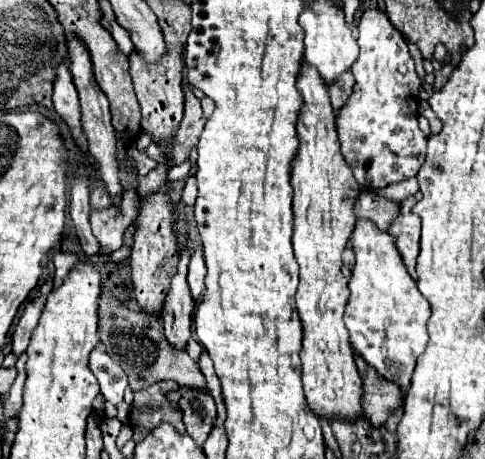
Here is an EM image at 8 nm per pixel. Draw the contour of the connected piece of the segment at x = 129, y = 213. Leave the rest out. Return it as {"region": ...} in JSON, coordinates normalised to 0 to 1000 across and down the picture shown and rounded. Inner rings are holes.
{"region":[[[266,410],[254,418],[249,458],[241,458],[233,449],[212,462],[188,458],[192,514],[204,523],[212,553],[229,553],[249,540],[254,510],[270,492],[270,484],[278,479],[282,444],[287,444],[282,418],[278,418],[278,410]]]}

